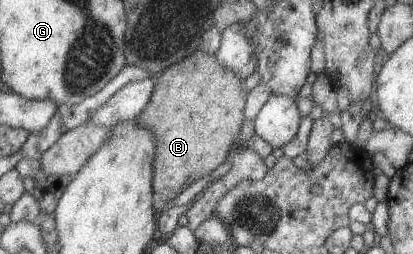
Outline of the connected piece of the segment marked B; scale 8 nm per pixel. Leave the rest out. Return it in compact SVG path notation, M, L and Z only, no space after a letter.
M200 49L164 69L155 76L154 90L146 108L137 118L137 122L148 127L156 139L155 161L153 164L153 192L157 199L169 201L179 196L194 181L210 174L227 159L229 150L236 145L242 122L243 110L248 92L242 85L244 79L218 62L216 54Z

